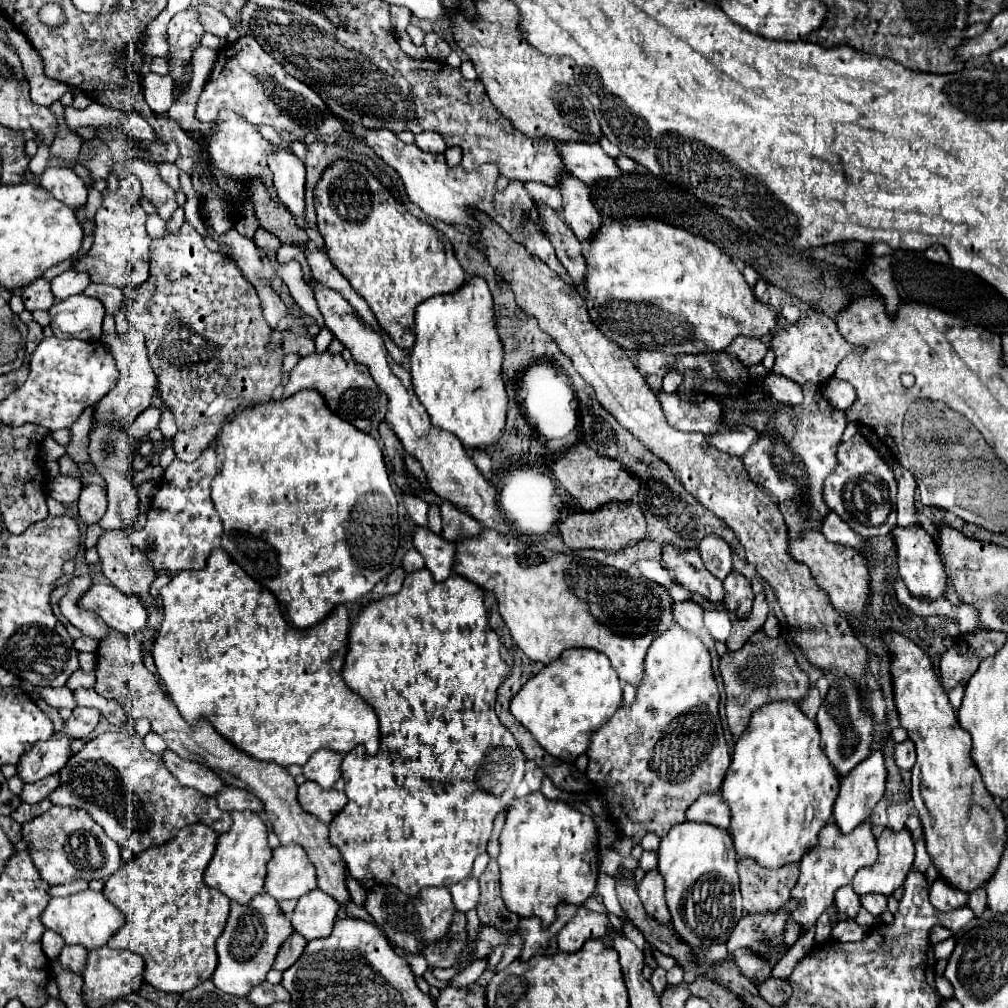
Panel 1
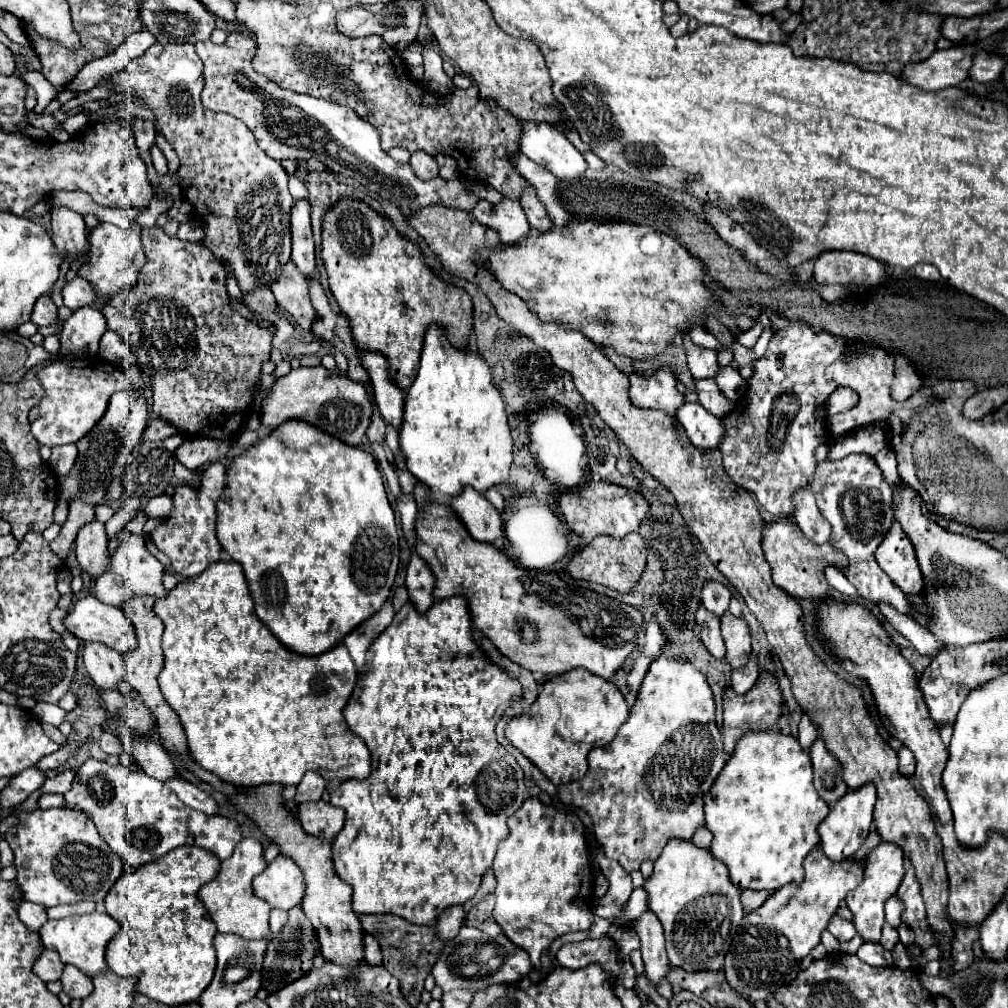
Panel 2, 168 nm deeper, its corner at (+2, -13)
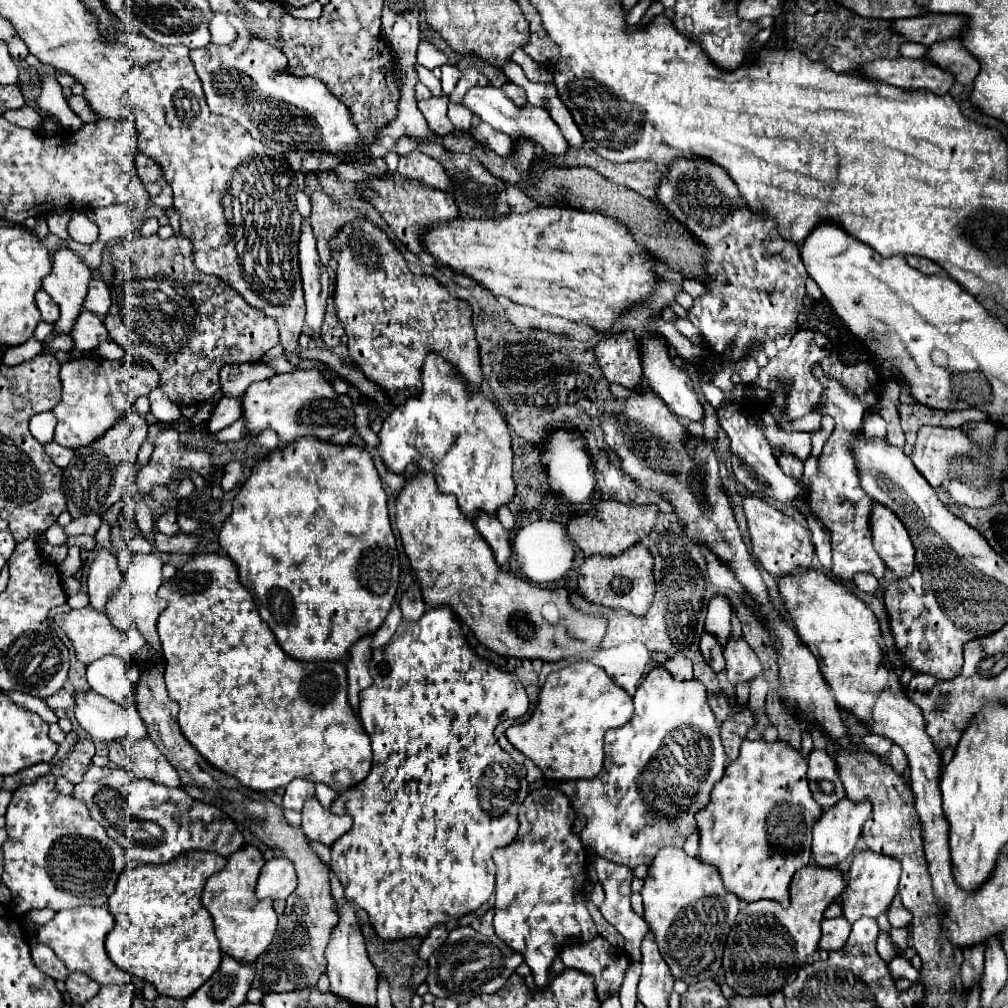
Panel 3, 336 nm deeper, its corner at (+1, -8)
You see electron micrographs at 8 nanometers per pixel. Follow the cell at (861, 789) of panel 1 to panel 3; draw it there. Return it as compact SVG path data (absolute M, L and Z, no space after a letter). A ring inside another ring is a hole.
M842 798L834 806L826 808L824 814L818 818L818 822L812 828L812 858L818 866L834 868L840 864L856 846L864 822L870 818L870 804L868 802L850 802L848 798Z

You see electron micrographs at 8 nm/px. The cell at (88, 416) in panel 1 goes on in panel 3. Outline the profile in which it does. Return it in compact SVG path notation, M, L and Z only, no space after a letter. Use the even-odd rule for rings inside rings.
M140 532L134 534L134 536L128 540L128 546L130 546L130 550L132 550L134 554L136 554L136 552L142 552L142 554L150 554L150 552L152 552L150 540L146 540Z

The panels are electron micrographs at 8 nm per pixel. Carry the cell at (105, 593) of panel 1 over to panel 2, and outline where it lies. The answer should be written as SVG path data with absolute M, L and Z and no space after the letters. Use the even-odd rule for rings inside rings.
M87 595L87 597L79 599L73 605L71 613L63 619L63 625L67 627L69 633L73 633L83 643L105 643L109 649L115 649L121 655L127 655L129 651L133 651L137 647L137 635L133 631L133 625L129 621L129 617L121 609L115 609L115 607L109 607L109 605L101 603L93 595Z

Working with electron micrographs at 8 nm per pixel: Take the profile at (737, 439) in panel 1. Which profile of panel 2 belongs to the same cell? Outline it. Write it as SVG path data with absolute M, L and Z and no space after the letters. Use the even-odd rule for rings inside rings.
M685 399L685 403L677 409L675 417L685 427L691 443L701 449L717 447L717 443L721 441L721 435L725 433L721 419L711 415L699 401Z

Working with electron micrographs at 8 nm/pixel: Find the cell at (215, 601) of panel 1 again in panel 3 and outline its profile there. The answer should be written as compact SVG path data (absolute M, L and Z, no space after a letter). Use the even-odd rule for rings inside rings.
M196 554L194 558L190 558L184 564L184 568L180 568L176 572L176 576L170 582L160 586L158 596L168 600L168 608L158 618L158 634L160 634L160 642L162 642L162 654L166 660L164 680L166 680L168 696L180 704L178 724L180 724L184 736L214 768L222 770L228 776L234 776L238 782L242 782L242 786L248 786L258 792L270 792L276 788L284 788L294 778L324 782L324 784L332 786L336 792L344 792L368 776L368 772L372 768L372 748L370 748L370 738L364 734L364 728L348 702L346 664L344 662L298 662L296 658L290 658L286 652L282 652L274 634L270 632L266 622L262 622L250 592L242 586L242 582L238 582L238 566L234 566L228 556Z

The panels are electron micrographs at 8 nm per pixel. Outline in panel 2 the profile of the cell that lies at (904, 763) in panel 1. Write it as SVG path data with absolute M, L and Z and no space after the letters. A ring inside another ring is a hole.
M907 747L899 749L899 767L901 767L901 773L905 773L909 777L915 771L915 759L913 759L913 755L911 755L911 751Z

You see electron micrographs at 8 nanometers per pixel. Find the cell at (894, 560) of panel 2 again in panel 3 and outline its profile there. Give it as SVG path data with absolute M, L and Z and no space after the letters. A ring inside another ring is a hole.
M874 504L870 524L874 548L884 564L898 578L910 576L914 572L914 546L900 518L886 506Z

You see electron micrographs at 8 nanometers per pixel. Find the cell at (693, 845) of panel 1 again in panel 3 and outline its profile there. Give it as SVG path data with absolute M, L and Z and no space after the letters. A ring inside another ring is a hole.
M666 846L650 864L640 894L644 898L644 920L654 932L660 954L674 978L682 978L686 984L714 978L722 964L728 932L740 908L740 898L722 886L718 870L684 854L682 848Z

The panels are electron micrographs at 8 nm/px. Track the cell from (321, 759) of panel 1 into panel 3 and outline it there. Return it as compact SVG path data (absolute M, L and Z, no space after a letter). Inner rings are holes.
M296 778L294 782L290 782L290 786L286 786L286 794L284 794L284 808L292 808L292 810L302 810L302 804L306 800L306 796L314 794L314 784L306 782L304 778Z

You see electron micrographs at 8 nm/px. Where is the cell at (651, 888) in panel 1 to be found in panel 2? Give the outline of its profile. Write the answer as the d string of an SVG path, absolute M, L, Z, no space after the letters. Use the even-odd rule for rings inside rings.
M645 911L639 919L633 921L633 929L641 941L639 951L643 955L645 977L653 987L657 987L667 977L669 967L671 967L669 959L665 955L663 927L651 911Z

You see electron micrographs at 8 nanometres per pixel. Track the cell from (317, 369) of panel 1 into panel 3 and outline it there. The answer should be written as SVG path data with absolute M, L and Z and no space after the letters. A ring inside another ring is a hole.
M298 368L288 374L274 374L274 378L254 382L244 392L244 412L246 428L250 432L260 432L272 428L282 444L298 440L302 436L316 436L330 440L340 430L354 426L356 412L354 400L348 394L338 394L332 382L318 368Z

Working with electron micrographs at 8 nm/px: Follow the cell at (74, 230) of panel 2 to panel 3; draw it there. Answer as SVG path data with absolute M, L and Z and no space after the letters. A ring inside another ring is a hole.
M60 248L54 254L52 270L42 280L42 288L60 306L60 318L56 322L56 330L52 336L72 330L74 320L82 310L82 300L86 296L90 278L92 270L74 250Z

